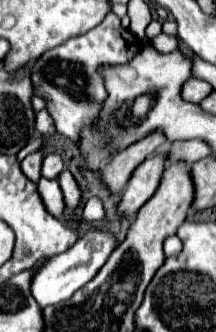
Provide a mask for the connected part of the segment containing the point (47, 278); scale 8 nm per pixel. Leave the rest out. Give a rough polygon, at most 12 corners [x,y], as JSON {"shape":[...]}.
{"shape":[[90,230],[32,280],[42,308],[72,298],[118,246]]}

